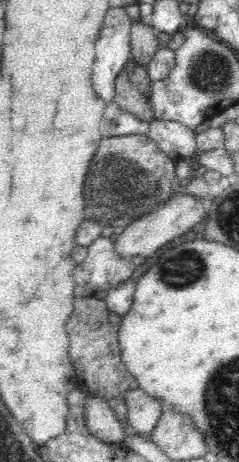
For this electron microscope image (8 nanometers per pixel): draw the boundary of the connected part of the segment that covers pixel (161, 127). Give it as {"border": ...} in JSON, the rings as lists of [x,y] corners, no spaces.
{"border":[[[154,120],[149,123],[147,136],[173,158],[193,159],[195,156],[195,131],[178,122]]]}

